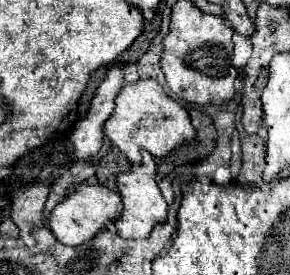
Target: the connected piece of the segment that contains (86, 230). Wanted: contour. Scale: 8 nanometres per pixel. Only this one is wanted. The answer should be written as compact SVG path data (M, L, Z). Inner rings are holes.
M78 184L60 204L54 206L50 216L46 218L48 228L52 230L54 238L66 246L78 246L90 238L96 236L100 228L104 228L108 222L112 222L116 216L120 216L122 210L122 198L118 192L108 190L102 184Z

